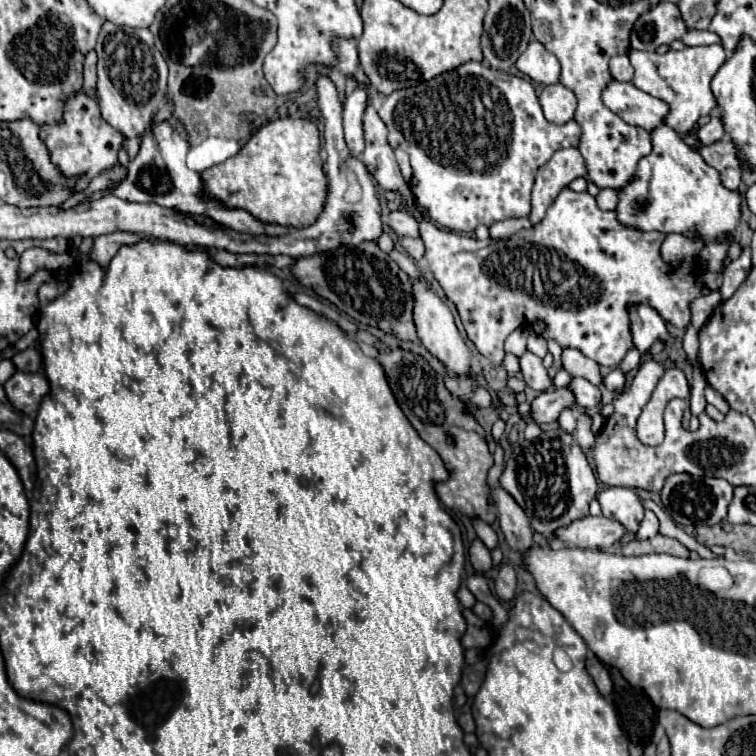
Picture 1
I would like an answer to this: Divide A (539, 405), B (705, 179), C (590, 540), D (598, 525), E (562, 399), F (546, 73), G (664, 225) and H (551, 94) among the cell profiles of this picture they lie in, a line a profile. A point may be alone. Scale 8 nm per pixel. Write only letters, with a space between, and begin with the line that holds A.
A E
B G
C D
F
H

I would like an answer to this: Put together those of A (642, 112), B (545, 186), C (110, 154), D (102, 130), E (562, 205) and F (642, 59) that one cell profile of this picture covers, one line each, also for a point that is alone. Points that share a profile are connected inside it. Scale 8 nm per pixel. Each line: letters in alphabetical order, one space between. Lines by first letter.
A
B
C D
E
F

